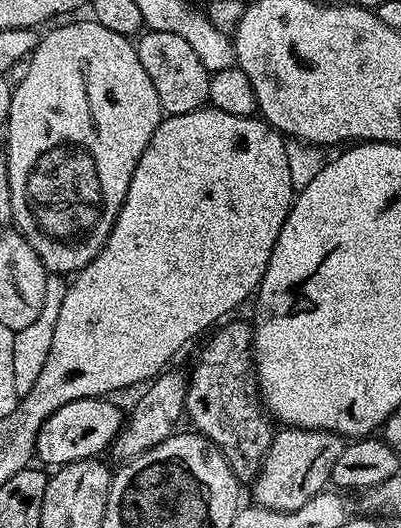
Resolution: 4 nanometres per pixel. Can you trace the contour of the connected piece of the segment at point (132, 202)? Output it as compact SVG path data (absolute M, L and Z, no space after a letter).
M202 107L190 113L174 113L161 120L155 135L151 135L151 143L147 143L147 151L143 151L135 167L135 175L131 175L123 207L111 227L107 243L101 248L99 255L95 255L95 259L91 259L91 263L87 263L87 267L72 278L71 284L66 288L63 307L59 307L59 319L55 319L55 335L51 335L51 351L47 351L47 363L43 363L43 371L39 371L35 387L31 387L31 391L24 394L17 405L33 421L33 427L43 427L50 415L72 401L88 397L108 398L110 395L117 395L113 393L120 389L129 389L140 381L152 382L188 341L195 340L204 329L212 330L215 321L228 318L232 314L229 312L236 305L243 304L248 297L250 300L256 294L295 196L291 171L287 167L285 143L286 138L257 115L240 117L227 115L227 111L212 107Z

